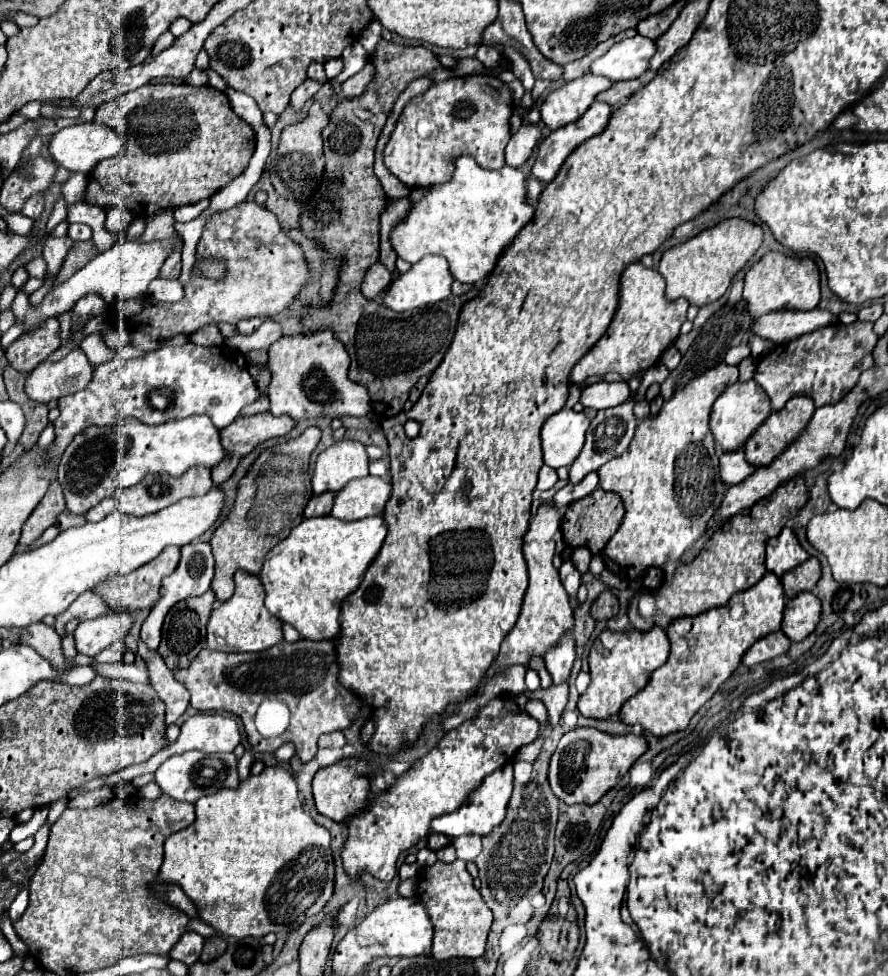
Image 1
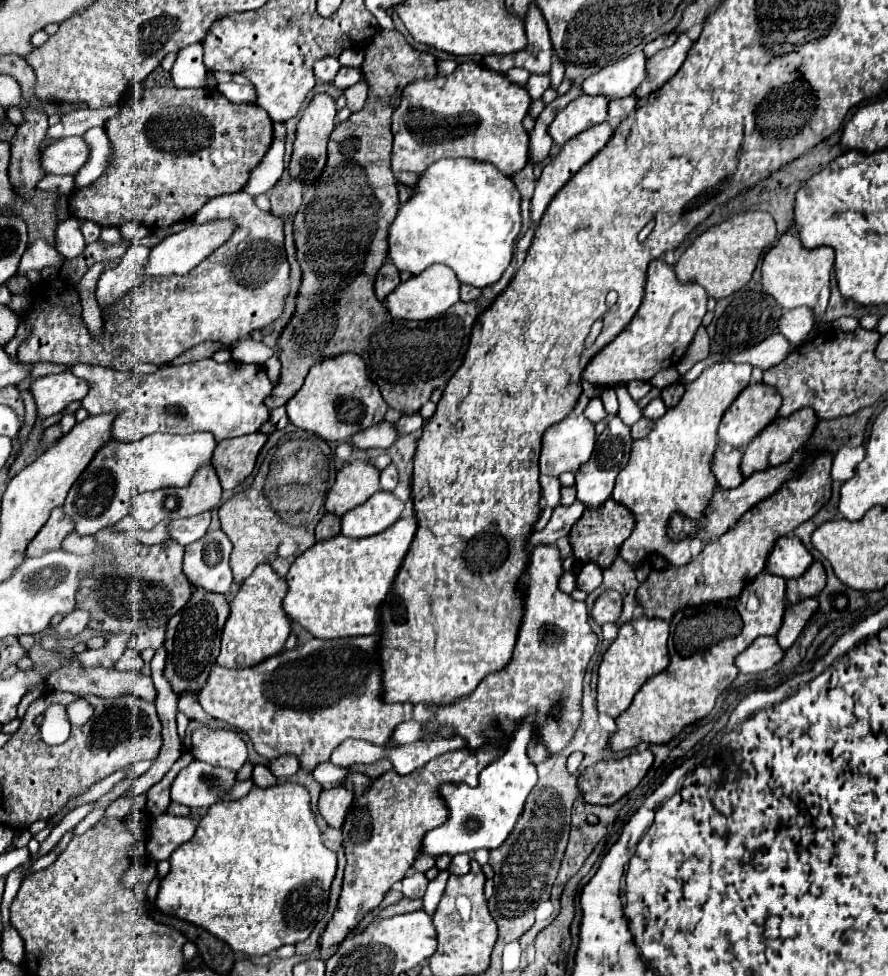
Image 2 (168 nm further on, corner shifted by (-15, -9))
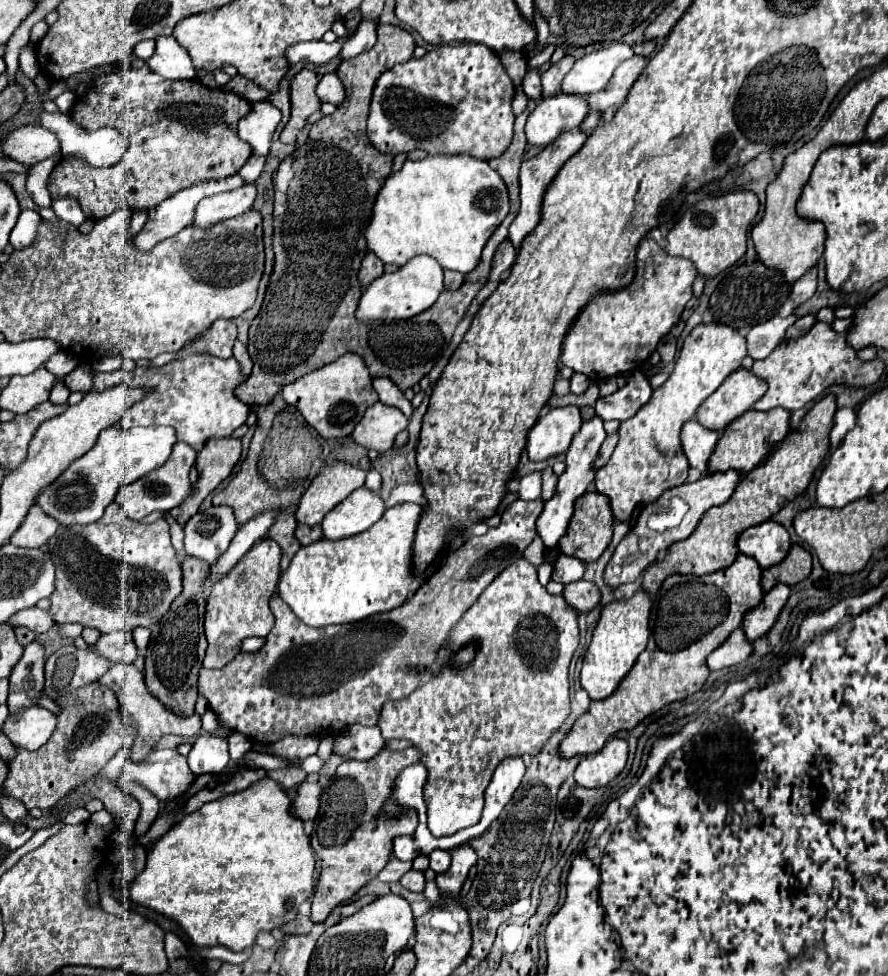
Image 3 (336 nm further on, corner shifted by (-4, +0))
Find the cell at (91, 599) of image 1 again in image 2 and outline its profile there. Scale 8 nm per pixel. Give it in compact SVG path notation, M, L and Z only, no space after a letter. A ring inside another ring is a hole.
M74 610L54 628L54 632L60 638L70 638L70 636L76 636L78 632L82 632L88 626L88 622L90 622L88 610Z

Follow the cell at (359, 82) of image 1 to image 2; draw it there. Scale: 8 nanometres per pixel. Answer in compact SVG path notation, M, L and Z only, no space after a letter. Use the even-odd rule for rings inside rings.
M362 80L356 86L350 86L348 90L344 90L344 94L346 94L346 106L352 112L358 112L364 108L364 102L368 98L368 84Z

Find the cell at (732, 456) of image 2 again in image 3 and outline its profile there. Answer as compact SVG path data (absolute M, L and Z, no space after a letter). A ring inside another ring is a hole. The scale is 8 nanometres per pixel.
M695 419L687 421L681 427L681 447L689 465L699 469L701 473L707 473L707 461L709 461L709 455L713 453L717 439L719 439L717 431L705 429Z

